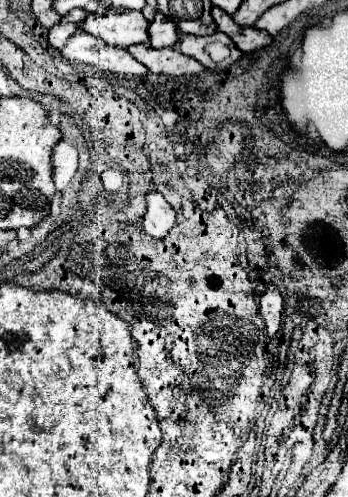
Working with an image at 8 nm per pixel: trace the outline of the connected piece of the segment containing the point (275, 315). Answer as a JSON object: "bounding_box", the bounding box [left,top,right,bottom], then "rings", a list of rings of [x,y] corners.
{"bounding_box":[259,285,283,337],"rings":[[[269,285],[267,291],[261,295],[259,313],[265,319],[265,329],[267,329],[267,335],[271,335],[271,337],[281,327],[281,311],[283,311],[283,297],[277,291],[277,287]]]}

